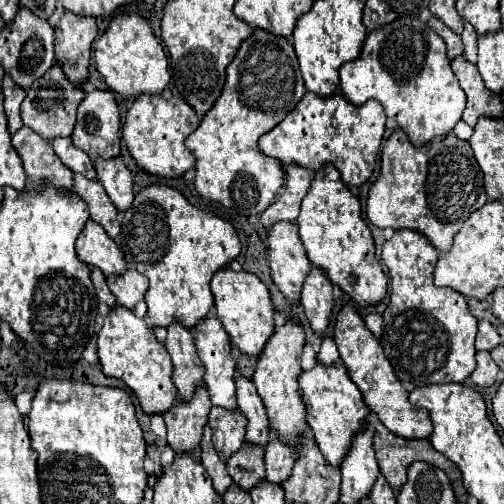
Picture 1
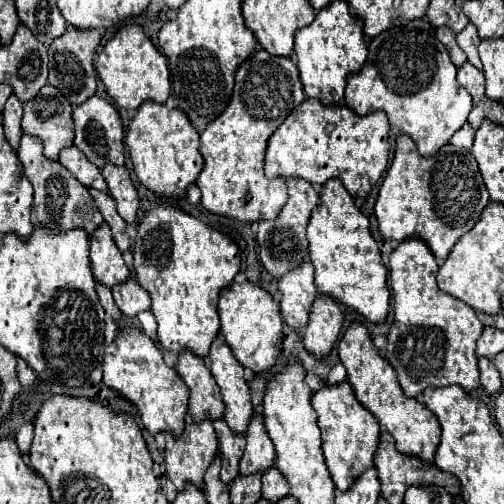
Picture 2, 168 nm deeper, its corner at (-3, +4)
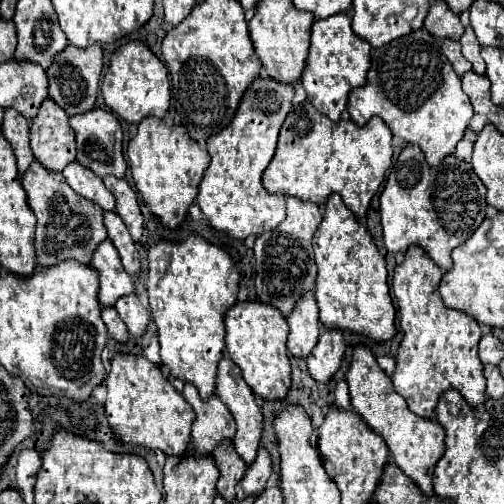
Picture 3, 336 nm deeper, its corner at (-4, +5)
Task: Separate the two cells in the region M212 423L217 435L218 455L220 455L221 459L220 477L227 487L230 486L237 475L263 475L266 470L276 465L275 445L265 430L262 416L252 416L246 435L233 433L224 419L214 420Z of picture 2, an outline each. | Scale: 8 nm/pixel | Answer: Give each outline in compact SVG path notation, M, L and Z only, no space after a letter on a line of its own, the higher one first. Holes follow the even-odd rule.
M254 415L245 435L246 446L240 461L240 476L261 474L276 465L276 450L265 430L262 416Z
M225 420L212 421L218 440L218 455L221 459L221 481L227 487L239 475L240 461L243 457L246 441L245 435L235 434L230 430Z

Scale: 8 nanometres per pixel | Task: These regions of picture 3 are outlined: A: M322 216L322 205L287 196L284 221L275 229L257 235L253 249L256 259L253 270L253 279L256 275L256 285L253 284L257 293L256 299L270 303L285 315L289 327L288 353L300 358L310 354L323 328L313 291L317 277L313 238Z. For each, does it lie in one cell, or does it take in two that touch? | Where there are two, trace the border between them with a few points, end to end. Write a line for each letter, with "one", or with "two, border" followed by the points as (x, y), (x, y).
A: two, border (312, 290), (307, 290), (293, 304), (285, 316)

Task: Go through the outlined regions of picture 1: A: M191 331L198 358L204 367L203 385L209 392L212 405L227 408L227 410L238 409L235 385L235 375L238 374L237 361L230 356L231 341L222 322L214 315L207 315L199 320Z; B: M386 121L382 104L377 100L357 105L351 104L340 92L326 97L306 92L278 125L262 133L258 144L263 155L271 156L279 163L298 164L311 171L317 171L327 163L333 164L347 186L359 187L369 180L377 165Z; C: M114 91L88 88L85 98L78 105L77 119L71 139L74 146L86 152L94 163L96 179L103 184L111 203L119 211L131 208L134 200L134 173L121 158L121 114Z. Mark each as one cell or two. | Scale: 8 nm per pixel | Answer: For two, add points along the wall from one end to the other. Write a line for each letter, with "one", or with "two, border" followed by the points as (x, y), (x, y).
A: one
B: one
C: two, border (120, 155), (107, 158), (101, 157), (93, 161)

